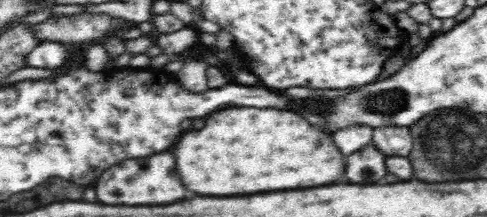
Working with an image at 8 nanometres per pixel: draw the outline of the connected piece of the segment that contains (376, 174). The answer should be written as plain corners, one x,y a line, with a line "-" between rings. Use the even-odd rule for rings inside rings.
366,146
346,158
346,180
356,184
374,184
382,180
386,170
386,156
374,146

